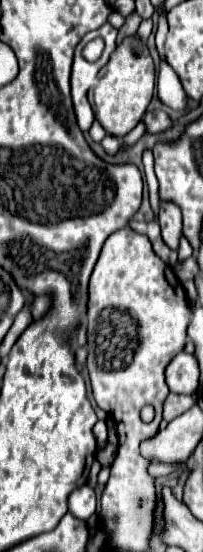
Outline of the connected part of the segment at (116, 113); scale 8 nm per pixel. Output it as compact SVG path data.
M136 36L126 38L112 54L110 62L102 70L104 74L100 76L96 88L94 88L94 118L102 124L106 134L114 138L124 138L144 116L152 92L156 86L156 66L150 58L150 52L146 48L146 42L138 40Z

